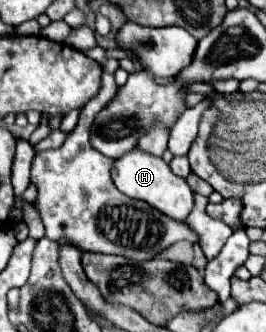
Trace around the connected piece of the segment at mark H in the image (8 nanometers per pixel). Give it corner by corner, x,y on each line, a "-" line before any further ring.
138,147
132,149
130,153
122,155
120,159
116,159
114,169
112,169
112,179
124,195
146,201
148,205
156,207
160,213
168,215
170,219
186,221
186,217
190,215
190,211
194,207
194,191
190,189
186,179
174,175
172,169
164,163
164,159
142,153

